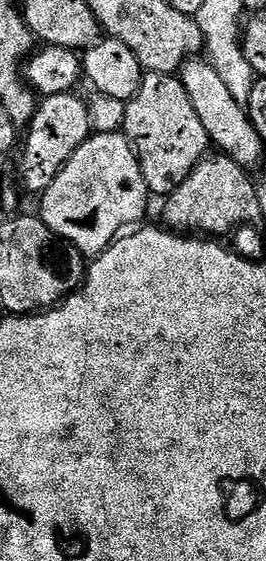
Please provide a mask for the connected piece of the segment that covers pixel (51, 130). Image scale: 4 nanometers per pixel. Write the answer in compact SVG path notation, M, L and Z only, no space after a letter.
M76 92L60 93L44 98L37 106L37 114L27 126L23 144L20 146L21 153L21 181L34 195L44 193L47 187L63 171L65 164L83 147L83 143L94 132L89 106L84 96L77 97Z

